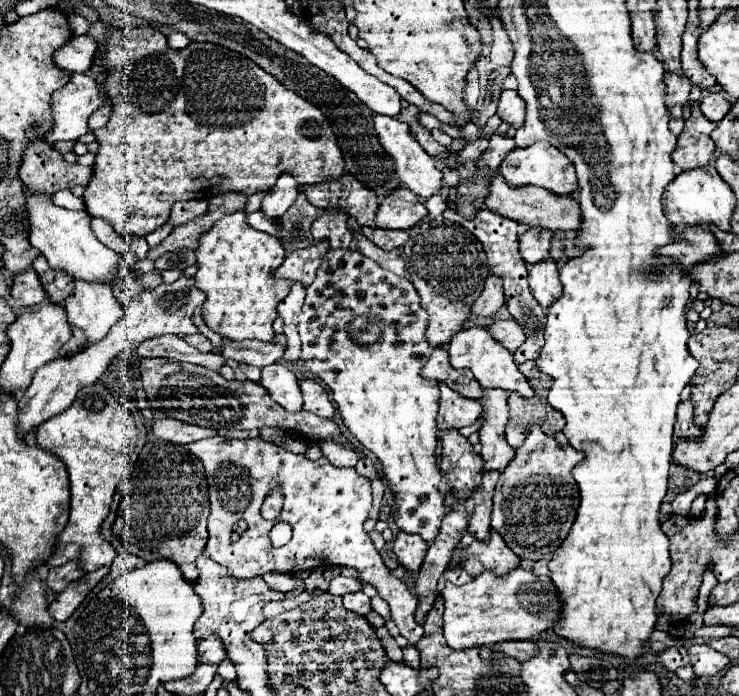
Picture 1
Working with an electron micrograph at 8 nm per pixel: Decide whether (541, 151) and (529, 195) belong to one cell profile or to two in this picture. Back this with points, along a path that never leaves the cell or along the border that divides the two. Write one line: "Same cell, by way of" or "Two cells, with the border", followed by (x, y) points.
Two cells, with the border (498, 172), (514, 188), (539, 186), (549, 190), (552, 194), (558, 194), (558, 196), (571, 196)

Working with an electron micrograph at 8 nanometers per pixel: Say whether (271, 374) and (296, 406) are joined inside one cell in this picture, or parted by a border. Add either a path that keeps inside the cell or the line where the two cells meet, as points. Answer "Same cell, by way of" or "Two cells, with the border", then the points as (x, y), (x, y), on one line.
Same cell, by way of (275, 383), (294, 392)

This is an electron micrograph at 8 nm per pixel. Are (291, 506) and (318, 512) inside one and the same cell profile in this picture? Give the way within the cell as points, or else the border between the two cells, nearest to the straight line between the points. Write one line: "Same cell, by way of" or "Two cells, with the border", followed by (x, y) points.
Same cell, by way of (305, 508)

